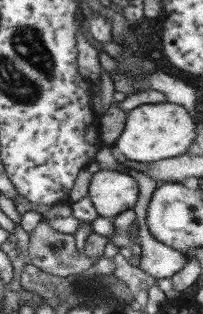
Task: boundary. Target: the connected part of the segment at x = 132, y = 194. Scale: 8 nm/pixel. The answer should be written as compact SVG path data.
M98 170L90 181L87 195L99 216L113 218L133 210L138 193L138 181L127 171Z

